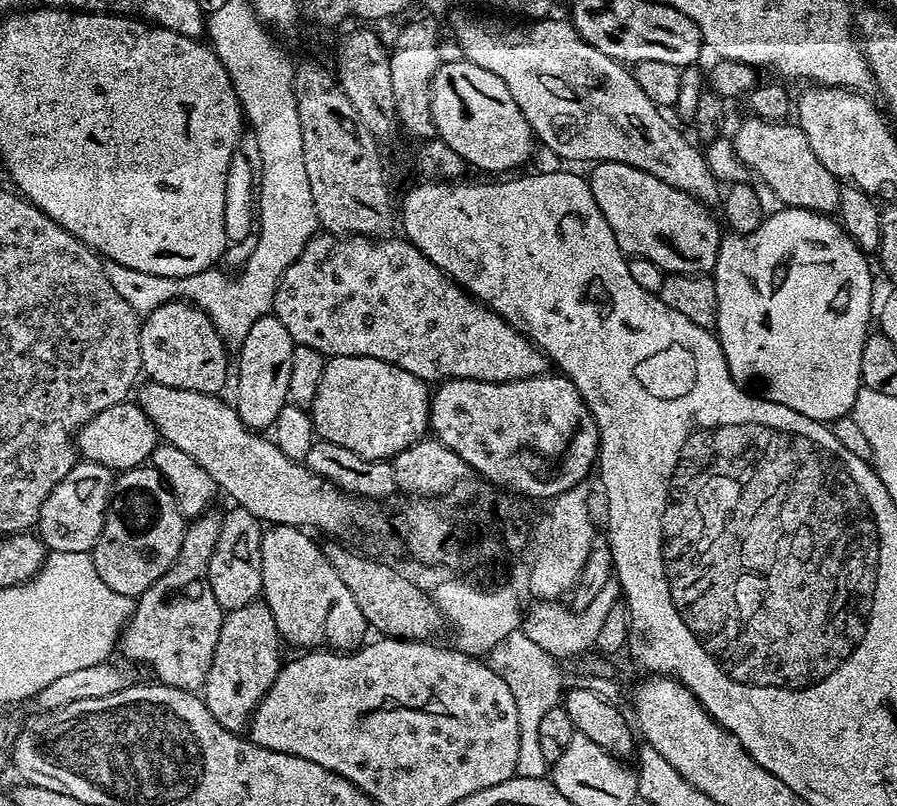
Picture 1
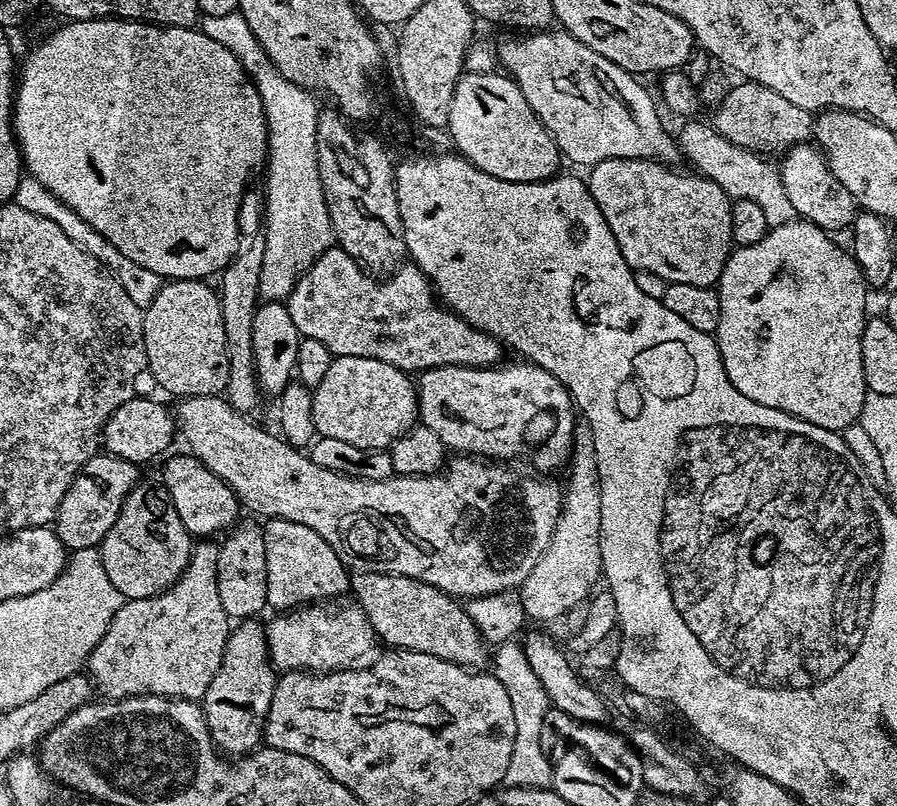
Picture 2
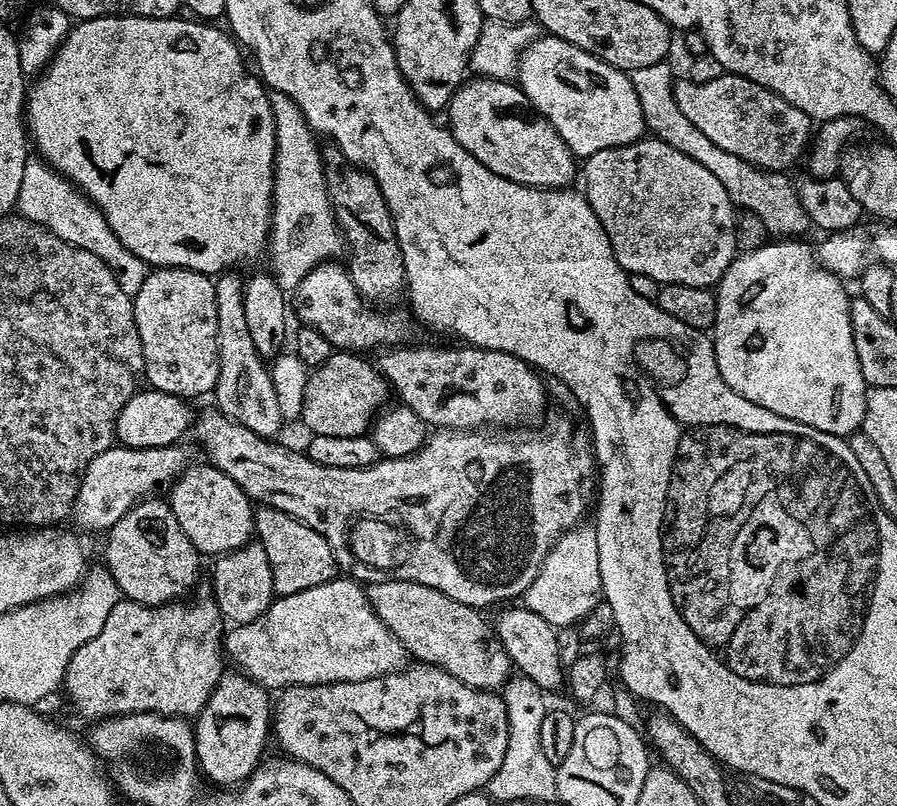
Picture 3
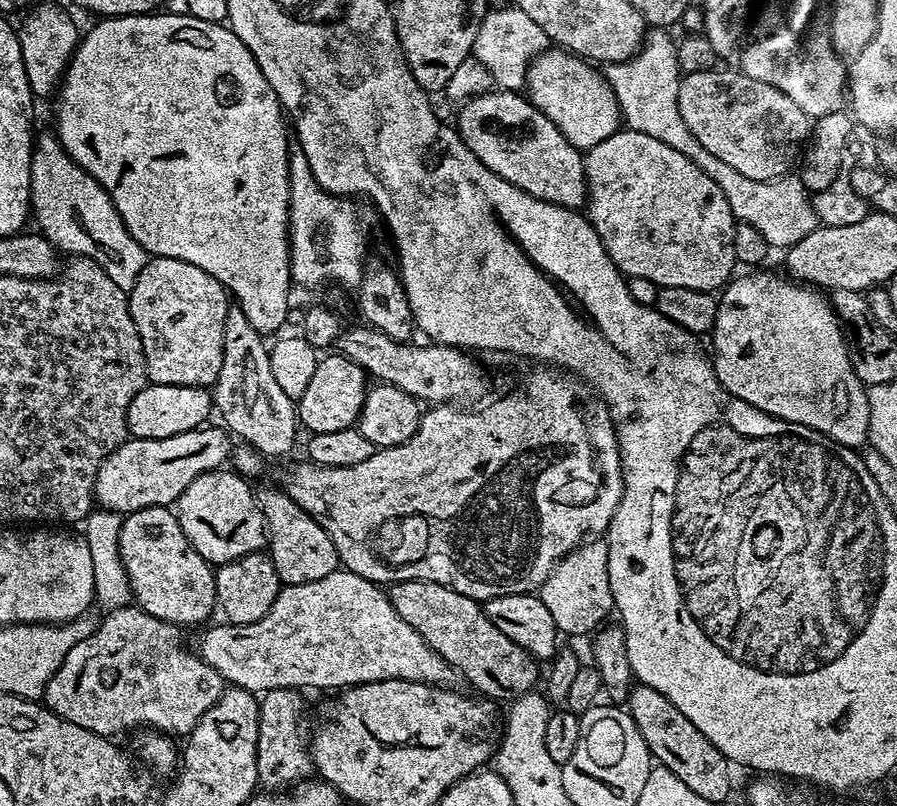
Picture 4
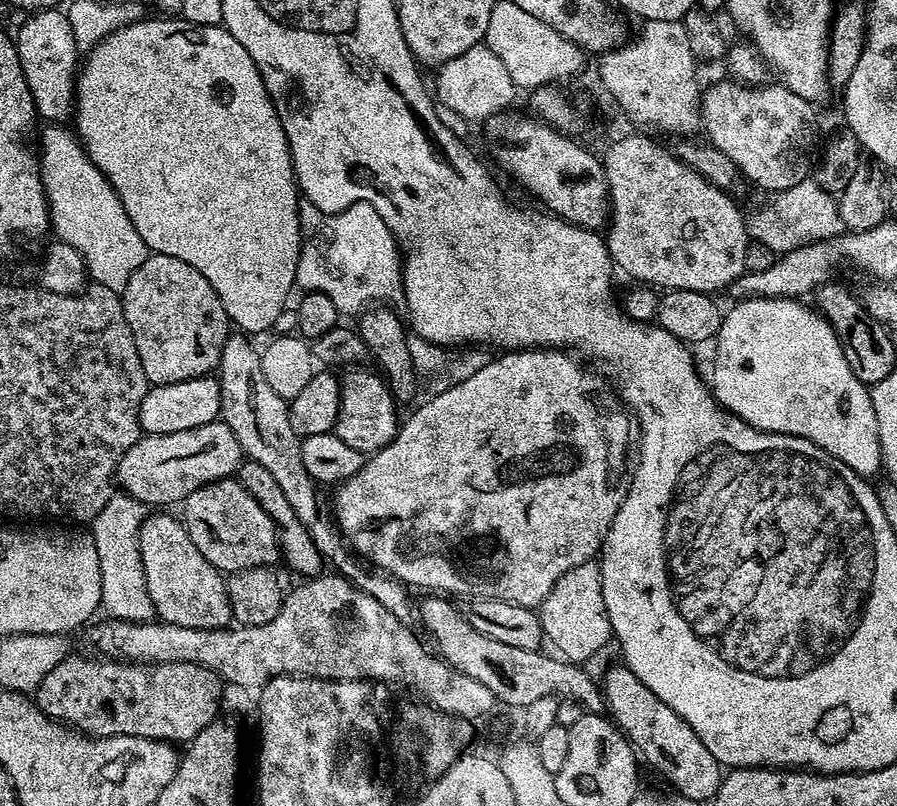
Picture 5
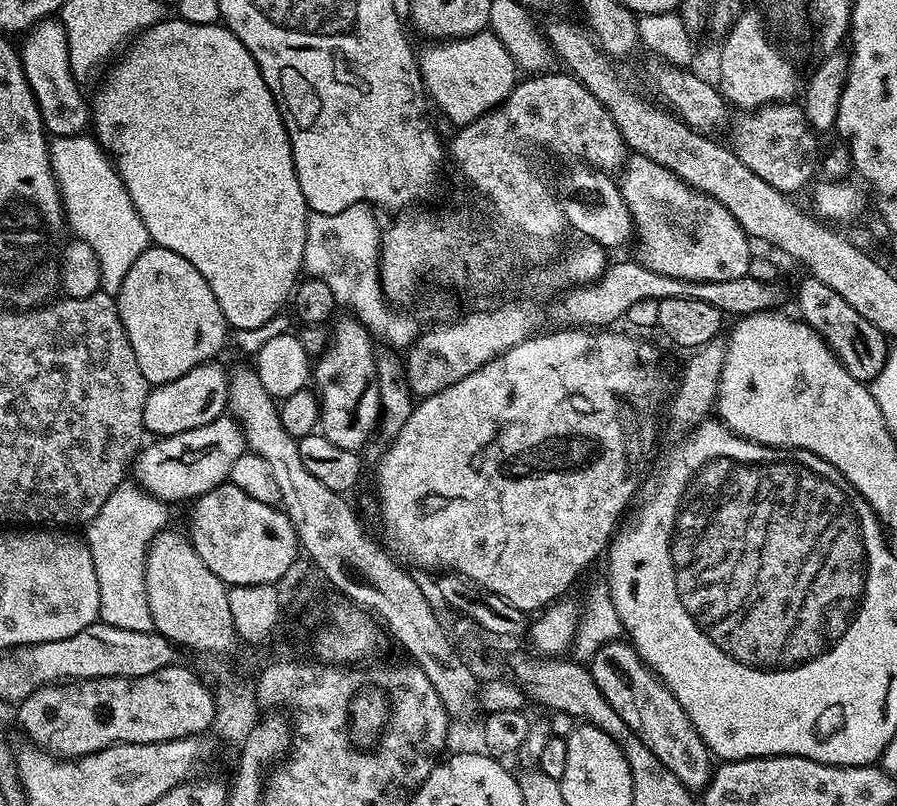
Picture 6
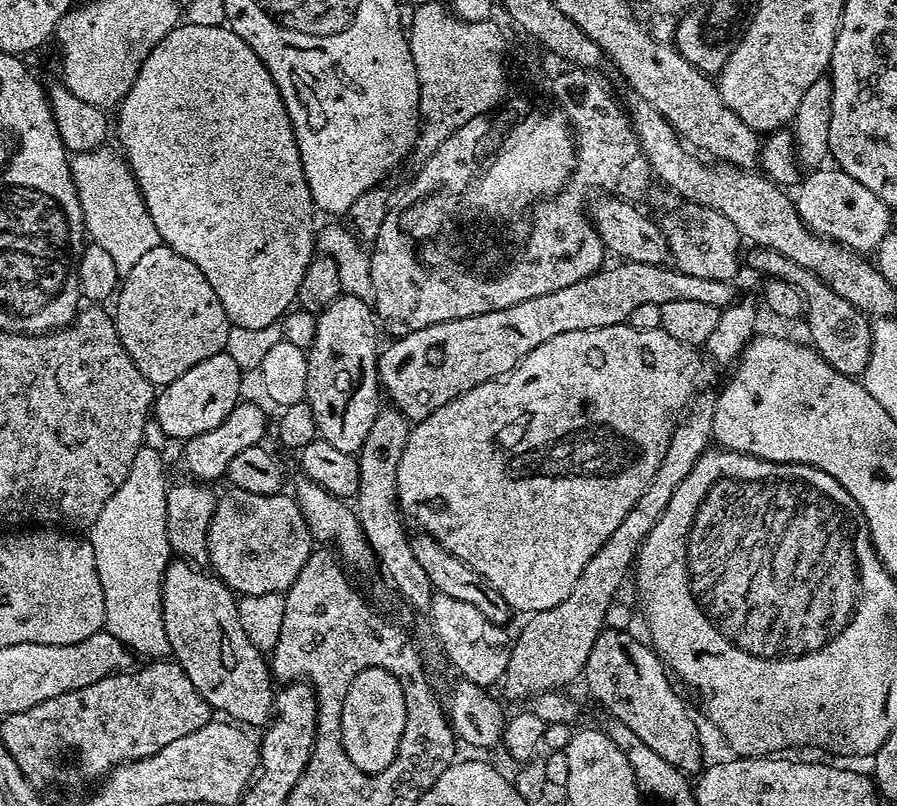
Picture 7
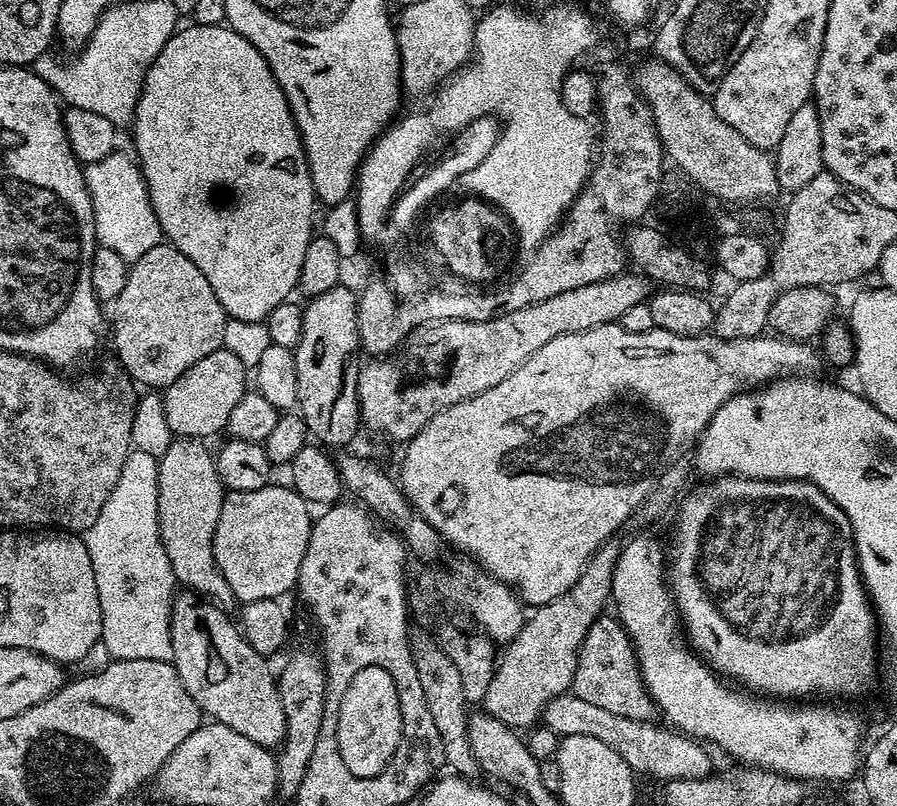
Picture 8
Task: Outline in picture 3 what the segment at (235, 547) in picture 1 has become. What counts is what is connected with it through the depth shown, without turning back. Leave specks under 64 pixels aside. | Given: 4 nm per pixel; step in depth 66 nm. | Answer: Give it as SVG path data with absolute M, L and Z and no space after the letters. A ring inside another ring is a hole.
M259 542L240 545L232 552L225 552L215 557L212 568L212 584L210 591L216 597L216 605L220 607L221 617L233 625L254 622L267 610L274 599L272 591L272 575L270 560L266 558L266 550Z

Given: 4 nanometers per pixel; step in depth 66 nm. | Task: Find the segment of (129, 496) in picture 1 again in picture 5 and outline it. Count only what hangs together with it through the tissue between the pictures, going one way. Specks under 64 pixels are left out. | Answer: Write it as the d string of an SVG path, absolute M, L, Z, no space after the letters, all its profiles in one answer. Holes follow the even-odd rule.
M145 515L140 524L140 566L153 613L163 623L186 628L226 628L232 620L225 577L190 542L190 534L172 516Z

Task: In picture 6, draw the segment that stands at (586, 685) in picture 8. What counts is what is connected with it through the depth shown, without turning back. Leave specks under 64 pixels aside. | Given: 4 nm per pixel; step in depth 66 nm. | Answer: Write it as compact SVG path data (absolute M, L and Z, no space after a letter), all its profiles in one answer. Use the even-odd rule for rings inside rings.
M619 638L602 645L590 659L590 671L594 682L598 682L598 690L602 690L602 698L614 706L622 722L626 722L626 726L630 726L630 730L634 730L634 734L654 750L655 756L669 770L674 770L678 782L690 790L708 787L714 771L712 753L690 722L686 710L678 706L678 698L674 698L659 676L644 663L631 643Z

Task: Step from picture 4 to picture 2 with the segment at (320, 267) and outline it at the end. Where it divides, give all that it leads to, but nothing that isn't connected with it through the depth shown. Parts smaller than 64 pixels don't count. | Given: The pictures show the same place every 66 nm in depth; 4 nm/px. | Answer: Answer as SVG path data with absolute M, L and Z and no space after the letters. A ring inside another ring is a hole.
M239 11L201 15L198 27L201 32L214 38L214 42L222 42L222 46L226 46L226 50L244 68L255 95L259 97L263 124L267 128L268 181L264 184L264 253L260 263L258 292L268 302L286 298L292 292L296 279L320 253L334 244L332 223L316 166L318 111L312 102L313 97L305 89L290 82L268 63L268 56Z

